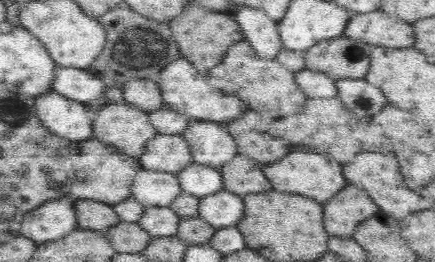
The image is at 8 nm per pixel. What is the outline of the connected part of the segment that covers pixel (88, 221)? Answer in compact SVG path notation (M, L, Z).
M77 199L74 208L79 228L104 232L105 229L112 228L121 221L111 204L90 199Z

